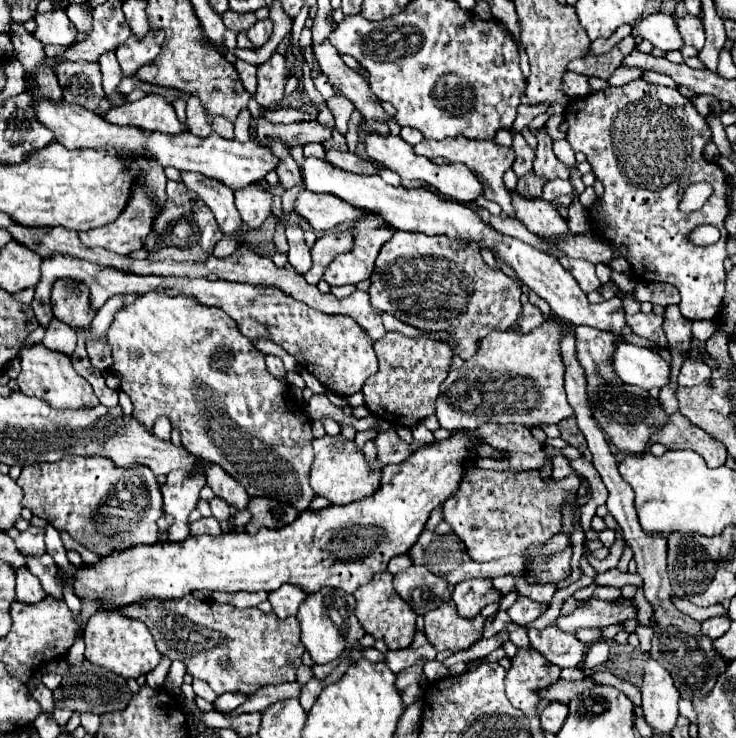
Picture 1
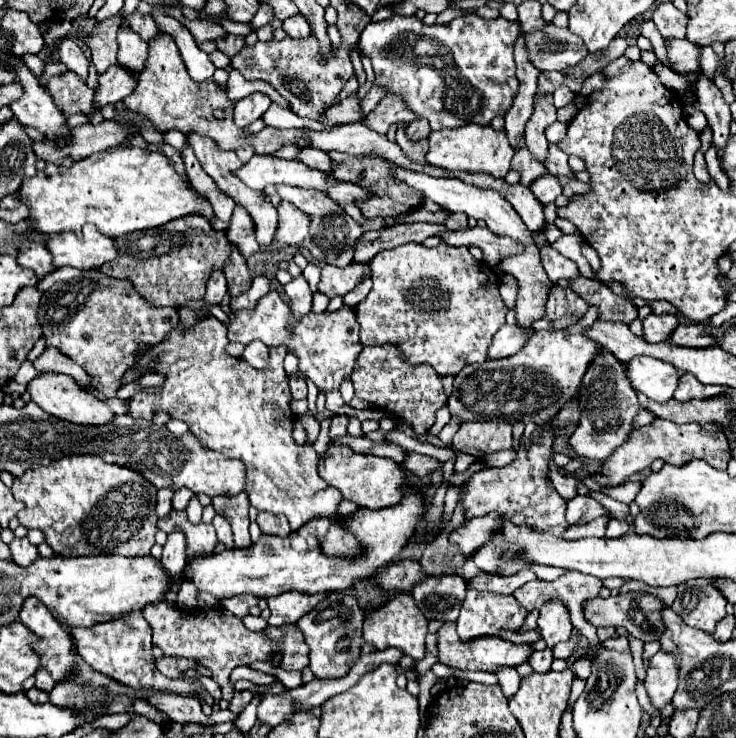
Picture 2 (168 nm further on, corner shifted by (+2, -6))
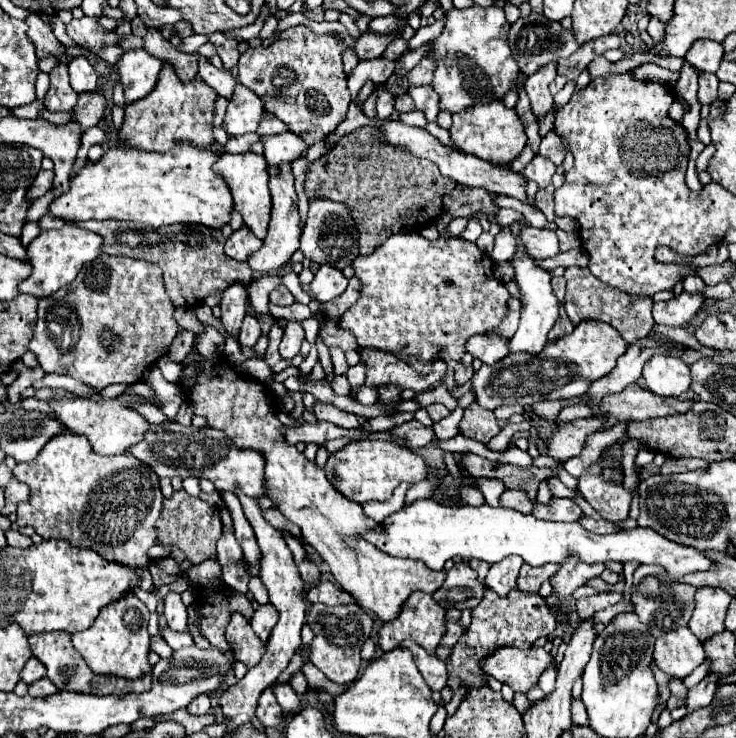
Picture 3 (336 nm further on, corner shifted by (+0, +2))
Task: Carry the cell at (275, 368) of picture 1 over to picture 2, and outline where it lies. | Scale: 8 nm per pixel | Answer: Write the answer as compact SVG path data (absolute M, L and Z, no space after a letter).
M250 342L242 354L242 358L246 358L246 362L250 366L254 366L256 370L264 370L268 360L270 360L270 354L268 354L268 346L262 344L262 342Z

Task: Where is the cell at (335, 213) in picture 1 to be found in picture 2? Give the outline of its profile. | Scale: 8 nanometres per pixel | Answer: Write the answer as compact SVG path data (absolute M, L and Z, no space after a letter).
M282 200L278 206L278 232L268 248L274 252L276 248L286 248L286 246L300 246L310 230L310 218L302 214L296 206L290 206L290 202Z

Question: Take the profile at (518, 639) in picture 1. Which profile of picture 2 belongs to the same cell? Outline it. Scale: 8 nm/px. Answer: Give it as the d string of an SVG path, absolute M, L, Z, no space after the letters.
M544 648L544 650L540 650L540 652L532 652L530 658L528 658L528 664L530 664L536 672L546 672L546 670L550 670L552 650L550 650L550 648Z

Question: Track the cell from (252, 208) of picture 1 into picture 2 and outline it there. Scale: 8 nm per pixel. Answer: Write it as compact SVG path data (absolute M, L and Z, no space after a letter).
M236 204L230 226L226 230L228 240L248 258L254 252L258 252L258 242L256 242L256 234L254 234L254 222L250 218L250 214L246 214L246 210L242 210L242 206Z

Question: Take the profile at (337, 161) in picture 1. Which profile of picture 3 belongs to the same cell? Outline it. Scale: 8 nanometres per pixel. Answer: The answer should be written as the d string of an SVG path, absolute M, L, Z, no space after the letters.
M280 132L274 136L262 136L260 142L264 144L264 156L268 160L268 164L276 166L284 160L292 162L300 156L300 152L308 150L308 146L302 142L302 138L298 138L292 132Z

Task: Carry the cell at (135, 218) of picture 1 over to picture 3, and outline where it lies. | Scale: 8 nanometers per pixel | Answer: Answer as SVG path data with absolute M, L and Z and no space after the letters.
M64 224L60 230L42 230L30 244L28 244L28 254L26 260L32 264L32 274L20 282L18 292L30 294L36 298L48 298L48 294L54 294L72 278L76 278L78 270L86 264L92 262L102 254L102 236L96 232L84 230L76 224Z

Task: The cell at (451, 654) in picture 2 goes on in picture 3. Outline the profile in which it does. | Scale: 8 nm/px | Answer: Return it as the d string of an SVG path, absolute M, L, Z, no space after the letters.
M534 646L528 650L498 648L490 658L484 660L486 674L522 694L538 686L540 674L550 666L556 666L554 656L550 656L544 648Z

